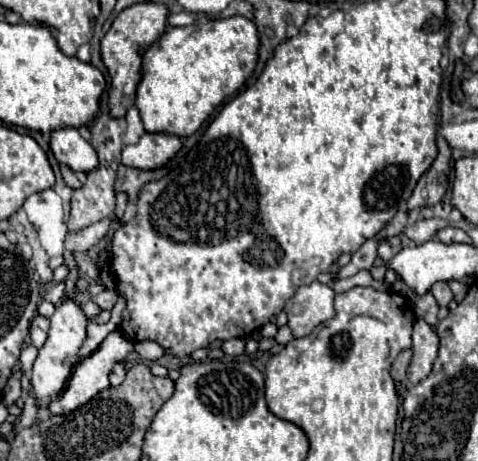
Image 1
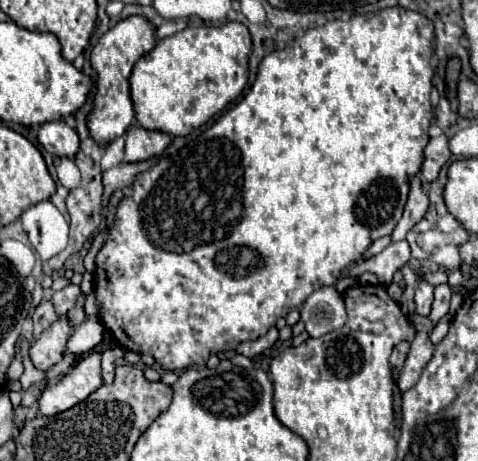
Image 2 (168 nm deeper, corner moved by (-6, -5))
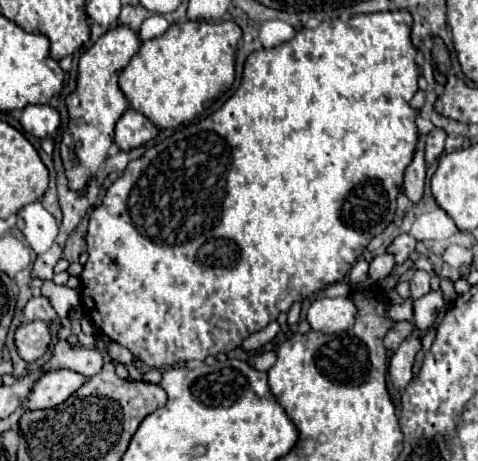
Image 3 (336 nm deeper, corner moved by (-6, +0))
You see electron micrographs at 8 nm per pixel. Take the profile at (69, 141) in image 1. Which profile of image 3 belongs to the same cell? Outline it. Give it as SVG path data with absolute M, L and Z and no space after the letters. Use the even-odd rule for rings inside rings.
M49 104L25 106L21 110L19 122L21 122L25 132L29 132L29 134L33 134L37 138L51 136L61 126L61 118L59 118L57 110L53 110Z

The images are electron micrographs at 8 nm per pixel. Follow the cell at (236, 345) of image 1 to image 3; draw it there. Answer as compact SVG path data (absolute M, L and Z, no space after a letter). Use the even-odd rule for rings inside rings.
M269 322L263 330L259 330L259 332L251 334L251 338L247 338L247 340L243 342L243 350L253 352L253 350L263 348L267 342L271 342L271 340L275 338L275 334L277 334L277 332L279 332L279 324L277 324L277 322Z

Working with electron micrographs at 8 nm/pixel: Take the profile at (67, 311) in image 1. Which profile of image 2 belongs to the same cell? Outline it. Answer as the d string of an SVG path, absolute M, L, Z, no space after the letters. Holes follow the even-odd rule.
M57 319L49 329L41 333L41 337L31 345L31 361L39 371L47 371L57 365L65 355L65 345L71 335L69 319Z

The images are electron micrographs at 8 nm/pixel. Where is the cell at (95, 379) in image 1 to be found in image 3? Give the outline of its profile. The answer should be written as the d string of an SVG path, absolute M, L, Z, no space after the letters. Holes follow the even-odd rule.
M55 370L45 374L31 390L29 400L25 402L27 410L43 410L53 408L61 402L65 402L75 390L79 390L85 384L87 378L81 374L75 374L73 370Z

